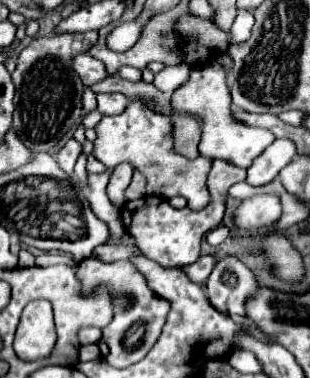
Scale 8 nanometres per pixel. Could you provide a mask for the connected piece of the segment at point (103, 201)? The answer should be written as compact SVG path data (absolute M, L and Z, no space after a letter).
M108 169L106 173L100 173L100 175L88 173L88 203L94 209L94 215L100 221L104 221L110 229L110 237L106 243L108 245L122 245L122 237L126 235L126 229L122 225L118 209L110 203L108 195L106 195L106 185L108 185L110 173L112 173L112 169Z

